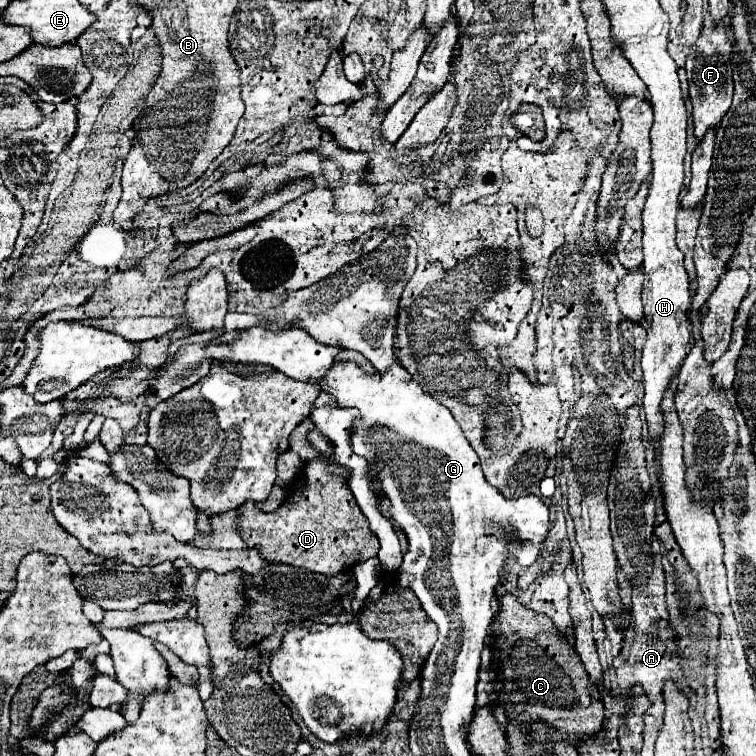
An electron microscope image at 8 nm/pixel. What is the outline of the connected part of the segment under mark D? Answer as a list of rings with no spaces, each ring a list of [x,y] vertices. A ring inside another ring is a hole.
[[[312,461],[306,463],[308,487],[294,503],[282,503],[280,509],[264,513],[252,501],[240,507],[240,533],[248,547],[256,549],[272,563],[290,563],[312,573],[338,575],[354,565],[378,555],[378,539],[372,535],[364,513],[356,505],[348,487],[350,471],[334,467],[334,463]]]

